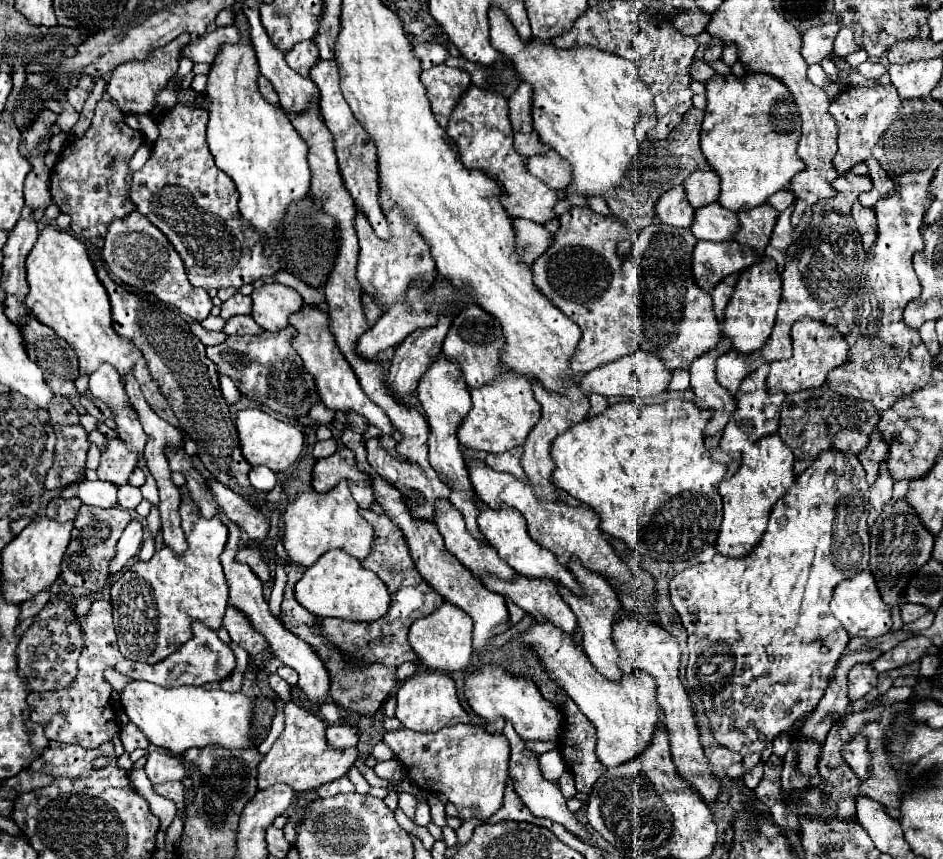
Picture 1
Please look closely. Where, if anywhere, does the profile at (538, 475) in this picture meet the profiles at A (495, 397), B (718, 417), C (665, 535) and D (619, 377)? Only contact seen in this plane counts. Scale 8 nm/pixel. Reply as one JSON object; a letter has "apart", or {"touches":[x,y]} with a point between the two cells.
{"A":{"touches":[539,408]},"B":"apart","C":{"touches":[550,452]},"D":{"touches":[580,388]}}

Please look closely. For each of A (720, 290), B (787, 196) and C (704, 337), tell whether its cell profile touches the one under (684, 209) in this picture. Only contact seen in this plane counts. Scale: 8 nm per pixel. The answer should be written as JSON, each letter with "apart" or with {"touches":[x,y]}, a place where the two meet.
{"A":"apart","B":"apart","C":{"touches":[675,226]}}

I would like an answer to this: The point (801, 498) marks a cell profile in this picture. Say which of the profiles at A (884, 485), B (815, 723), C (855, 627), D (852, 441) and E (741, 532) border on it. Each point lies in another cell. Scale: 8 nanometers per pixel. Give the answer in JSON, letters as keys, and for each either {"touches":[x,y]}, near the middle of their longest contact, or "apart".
{"A":{"touches":[869,507]},"B":{"touches":[810,714]},"C":{"touches":[831,599]},"D":{"touches":[845,451]},"E":{"touches":[763,533]}}

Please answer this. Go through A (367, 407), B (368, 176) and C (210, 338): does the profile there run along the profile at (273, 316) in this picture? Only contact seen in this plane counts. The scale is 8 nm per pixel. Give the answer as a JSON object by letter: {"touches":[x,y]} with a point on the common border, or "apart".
{"A":{"touches":[292,313]},"B":"apart","C":"apart"}

